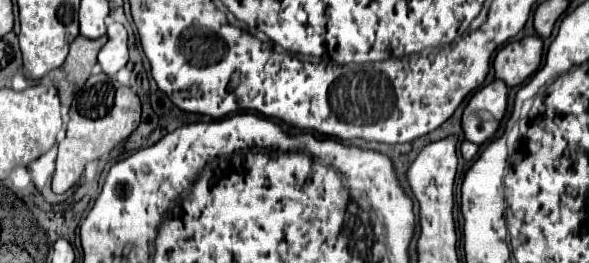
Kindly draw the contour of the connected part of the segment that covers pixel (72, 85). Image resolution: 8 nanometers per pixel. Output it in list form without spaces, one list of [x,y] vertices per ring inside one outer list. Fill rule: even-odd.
[[[77,36],[73,40],[71,48],[69,48],[69,56],[67,56],[65,64],[49,74],[53,84],[55,84],[55,88],[59,90],[63,112],[67,112],[67,108],[73,102],[75,92],[91,76],[91,70],[97,64],[97,52],[105,44],[105,40],[107,40],[107,36],[97,38],[97,40],[91,40],[91,38],[85,38],[85,36]]]

